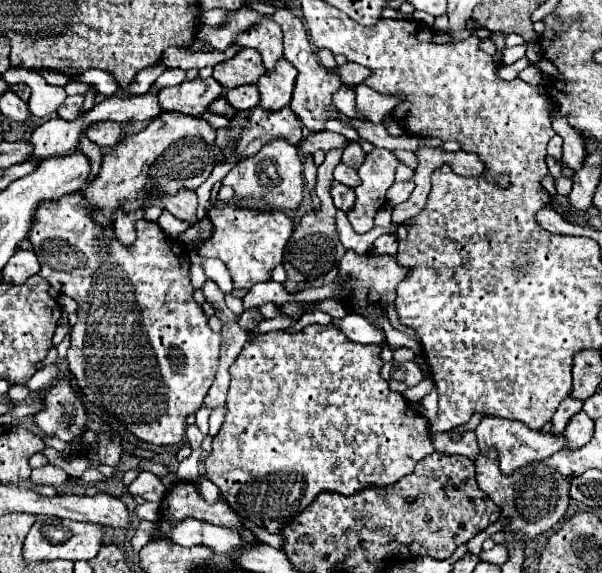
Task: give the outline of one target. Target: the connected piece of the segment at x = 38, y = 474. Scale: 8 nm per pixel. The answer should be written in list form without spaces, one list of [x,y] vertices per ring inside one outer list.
[[[47,464],[43,468],[33,469],[29,481],[33,485],[57,486],[57,484],[63,484],[67,478],[69,476],[61,468]]]

